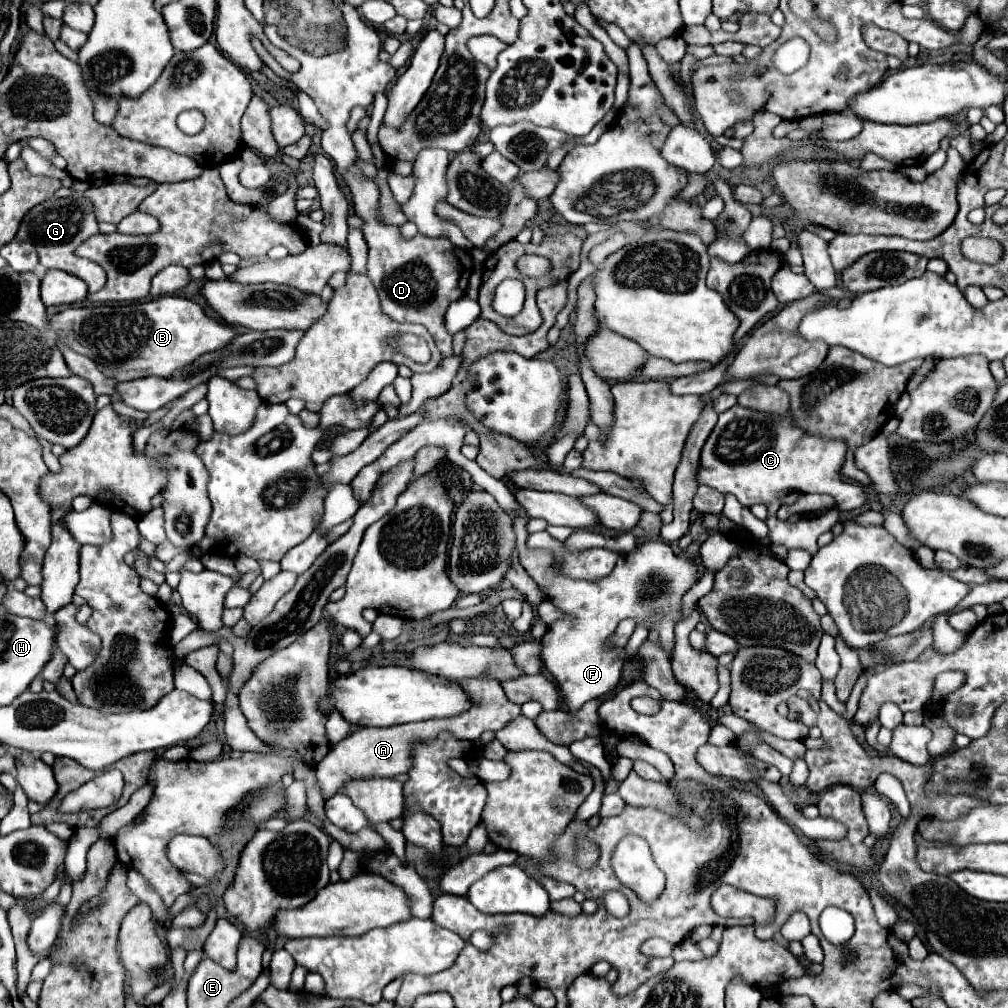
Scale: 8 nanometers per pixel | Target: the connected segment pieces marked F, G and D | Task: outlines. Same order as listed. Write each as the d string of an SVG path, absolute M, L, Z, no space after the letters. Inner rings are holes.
M526 515L514 517L520 565L538 583L546 599L572 617L556 621L548 627L546 635L542 637L542 657L546 669L552 673L558 689L562 691L564 703L570 707L570 711L576 711L586 701L598 699L618 685L626 655L623 648L608 649L606 639L614 633L622 619L634 619L636 625L642 625L648 631L656 629L662 645L674 643L674 625L682 615L682 597L698 581L698 567L690 561L690 557L676 555L670 543L656 537L638 541L634 551L622 553L614 571L598 583L564 577L548 549L530 549L526 545L528 519L530 517ZM658 613L662 617L656 623L650 623L650 619Z
M52 197L52 199L44 201L44 203L32 207L24 215L16 237L20 241L34 243L34 247L38 251L38 257L40 257L40 263L44 267L48 267L48 269L62 269L62 271L68 271L72 275L78 275L80 279L84 279L88 283L88 291L96 293L106 283L104 269L98 263L94 263L94 261L90 261L86 257L78 257L76 255L76 249L88 237L92 237L96 233L98 233L98 221L96 221L94 205L86 197L66 197L66 199Z
M356 163L346 169L346 183L352 191L356 215L366 221L362 227L370 247L366 269L380 295L382 311L400 323L424 325L432 333L438 349L444 355L452 355L452 333L444 327L444 313L448 305L458 301L468 289L468 277L474 265L472 255L446 237L426 237L418 233L412 239L404 239L398 225L380 223L380 189Z

